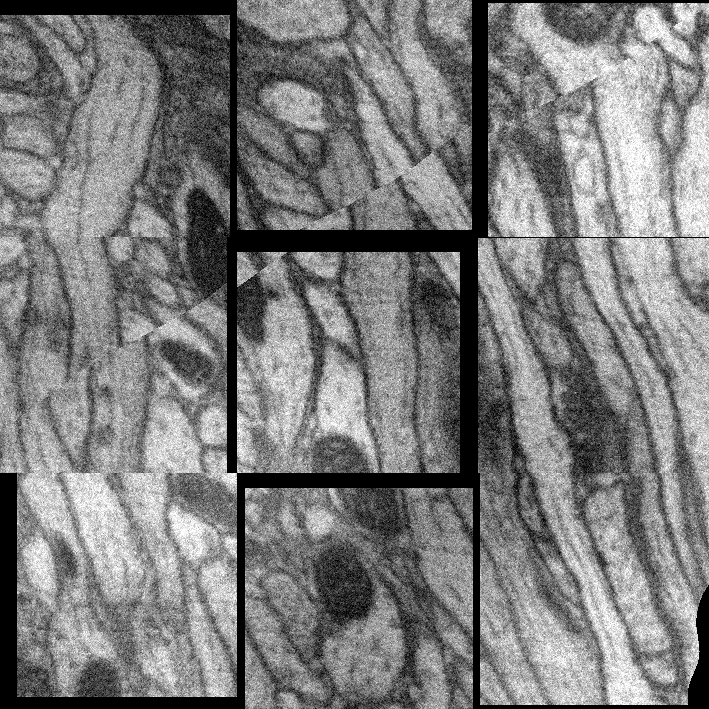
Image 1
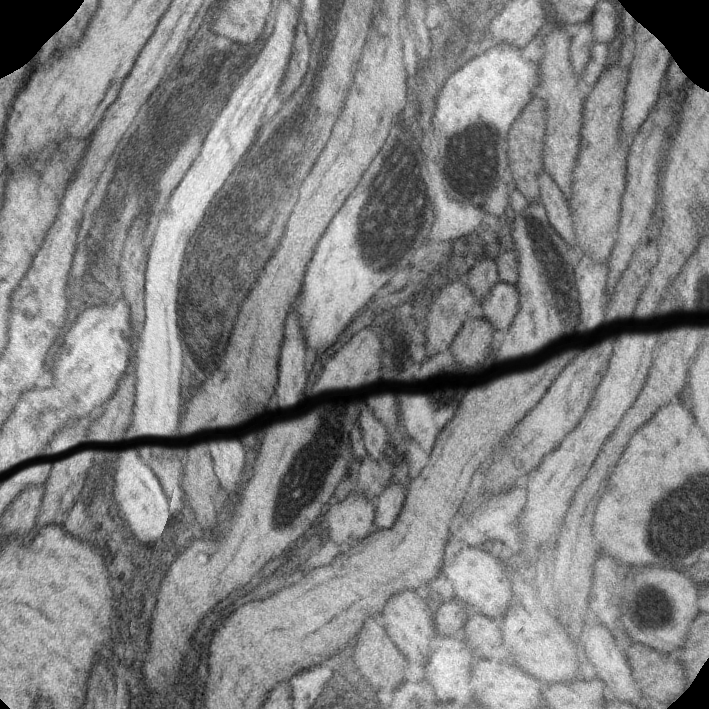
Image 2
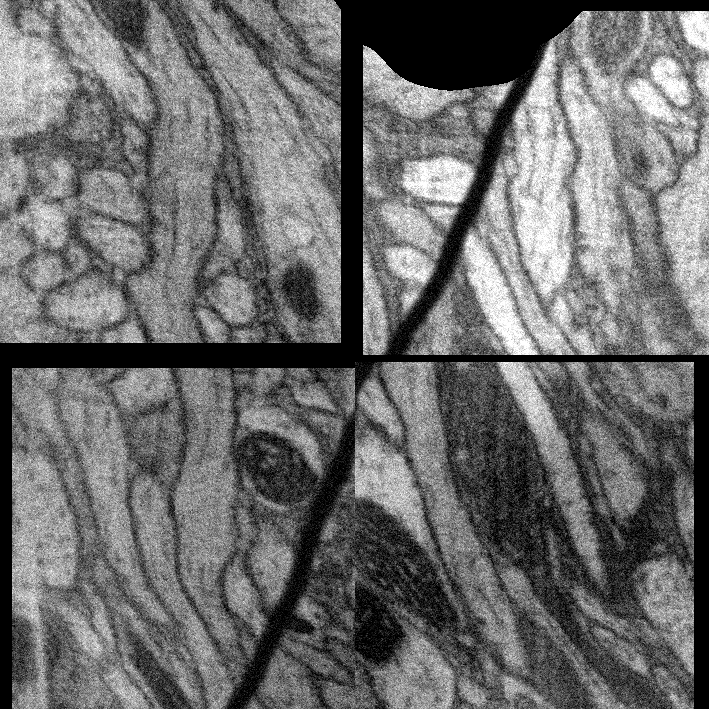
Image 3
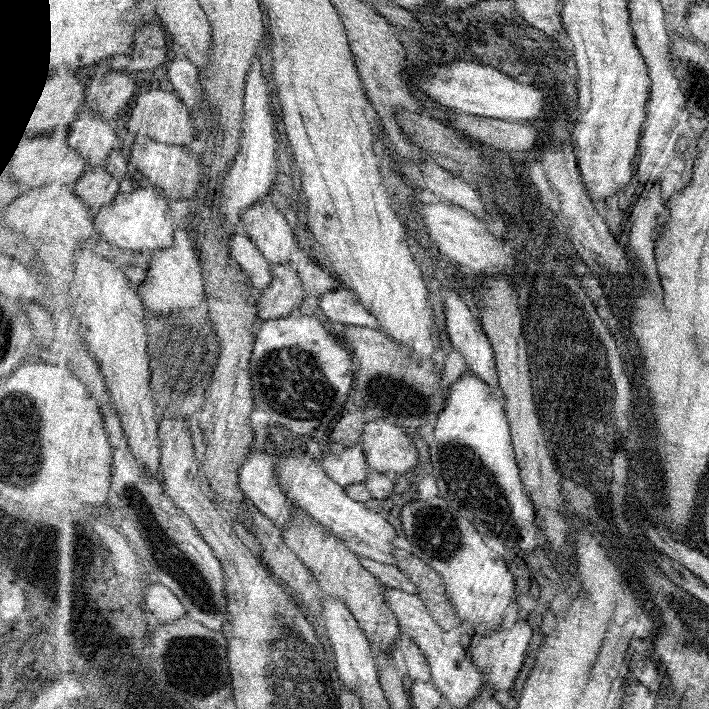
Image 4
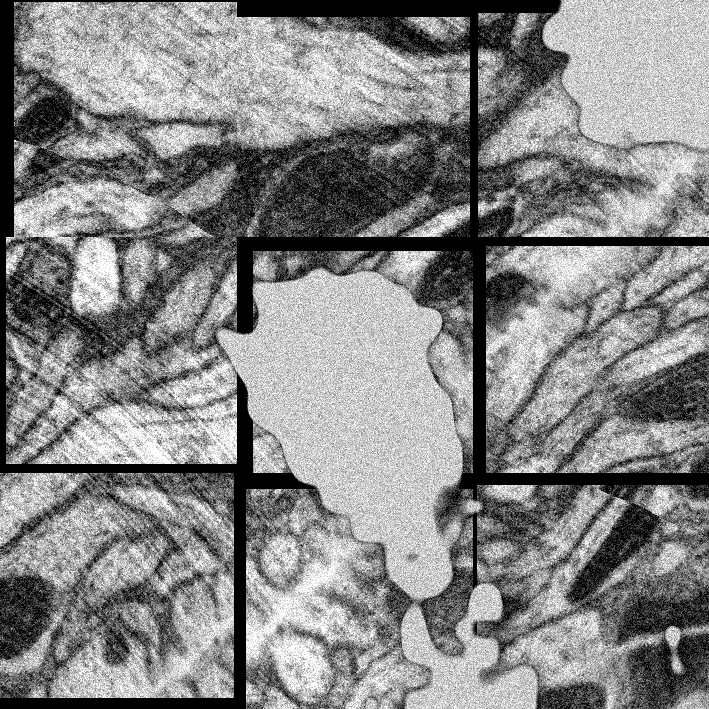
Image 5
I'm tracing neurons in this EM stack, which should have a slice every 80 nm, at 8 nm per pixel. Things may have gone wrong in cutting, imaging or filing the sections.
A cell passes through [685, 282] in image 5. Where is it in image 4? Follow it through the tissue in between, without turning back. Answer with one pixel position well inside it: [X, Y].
[418, 667]

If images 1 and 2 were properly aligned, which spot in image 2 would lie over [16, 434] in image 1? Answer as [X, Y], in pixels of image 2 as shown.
[629, 419]

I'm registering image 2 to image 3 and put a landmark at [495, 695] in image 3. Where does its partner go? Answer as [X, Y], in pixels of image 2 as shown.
[424, 48]

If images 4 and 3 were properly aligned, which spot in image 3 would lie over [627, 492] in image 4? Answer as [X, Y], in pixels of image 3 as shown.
[563, 566]

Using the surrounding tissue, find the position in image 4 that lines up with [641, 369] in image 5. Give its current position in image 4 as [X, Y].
[326, 605]

